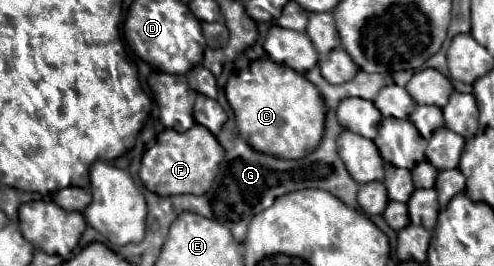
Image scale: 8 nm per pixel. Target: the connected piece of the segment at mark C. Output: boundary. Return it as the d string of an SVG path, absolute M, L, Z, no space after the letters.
M253 60L246 70L230 75L225 95L235 112L239 136L257 152L295 160L313 152L321 142L325 126L323 98L315 84L303 74L289 70L289 66L279 66L273 60Z

